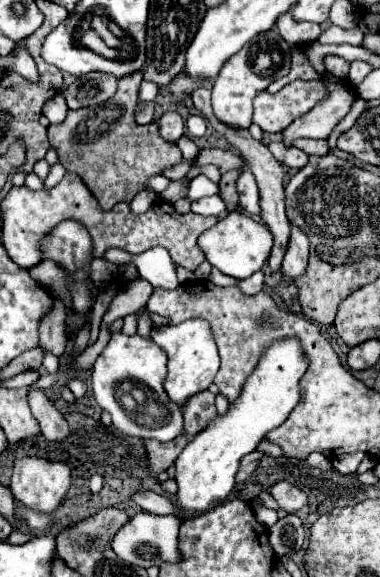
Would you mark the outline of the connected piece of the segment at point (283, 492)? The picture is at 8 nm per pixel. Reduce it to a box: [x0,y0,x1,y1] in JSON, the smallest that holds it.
[269,481,307,513]

